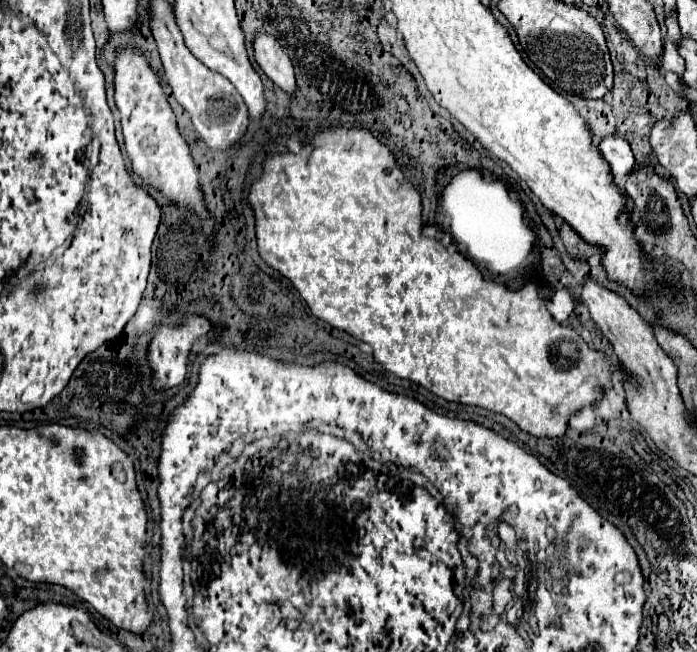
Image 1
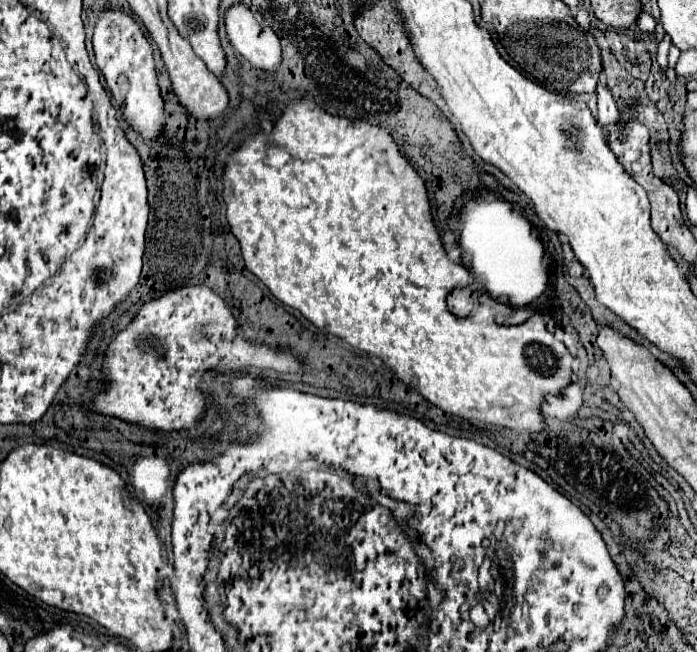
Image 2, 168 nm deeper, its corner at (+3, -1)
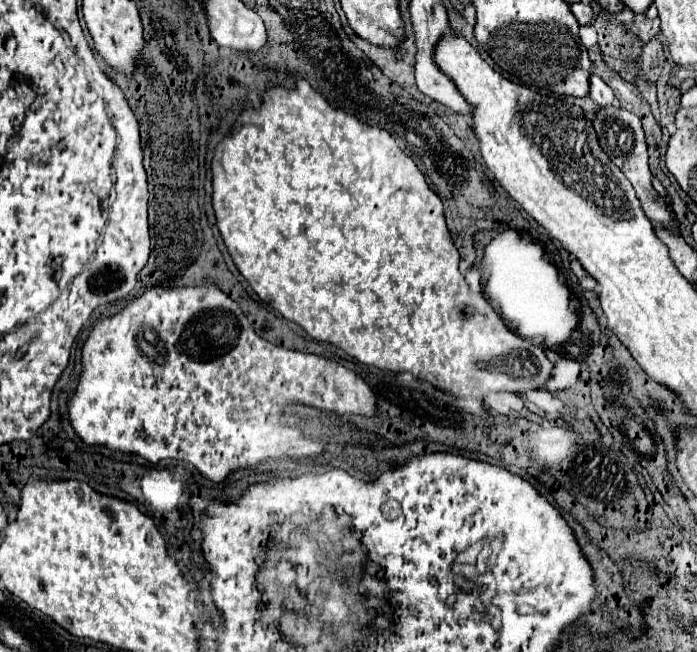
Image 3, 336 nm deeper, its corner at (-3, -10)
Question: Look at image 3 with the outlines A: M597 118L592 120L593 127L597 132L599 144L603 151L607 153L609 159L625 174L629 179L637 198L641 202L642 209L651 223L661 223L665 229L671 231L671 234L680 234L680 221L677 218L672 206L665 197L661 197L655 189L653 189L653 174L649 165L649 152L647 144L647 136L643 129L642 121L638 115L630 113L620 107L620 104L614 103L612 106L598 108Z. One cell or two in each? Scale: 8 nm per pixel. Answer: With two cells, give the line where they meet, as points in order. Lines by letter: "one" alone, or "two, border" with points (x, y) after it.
A: one

